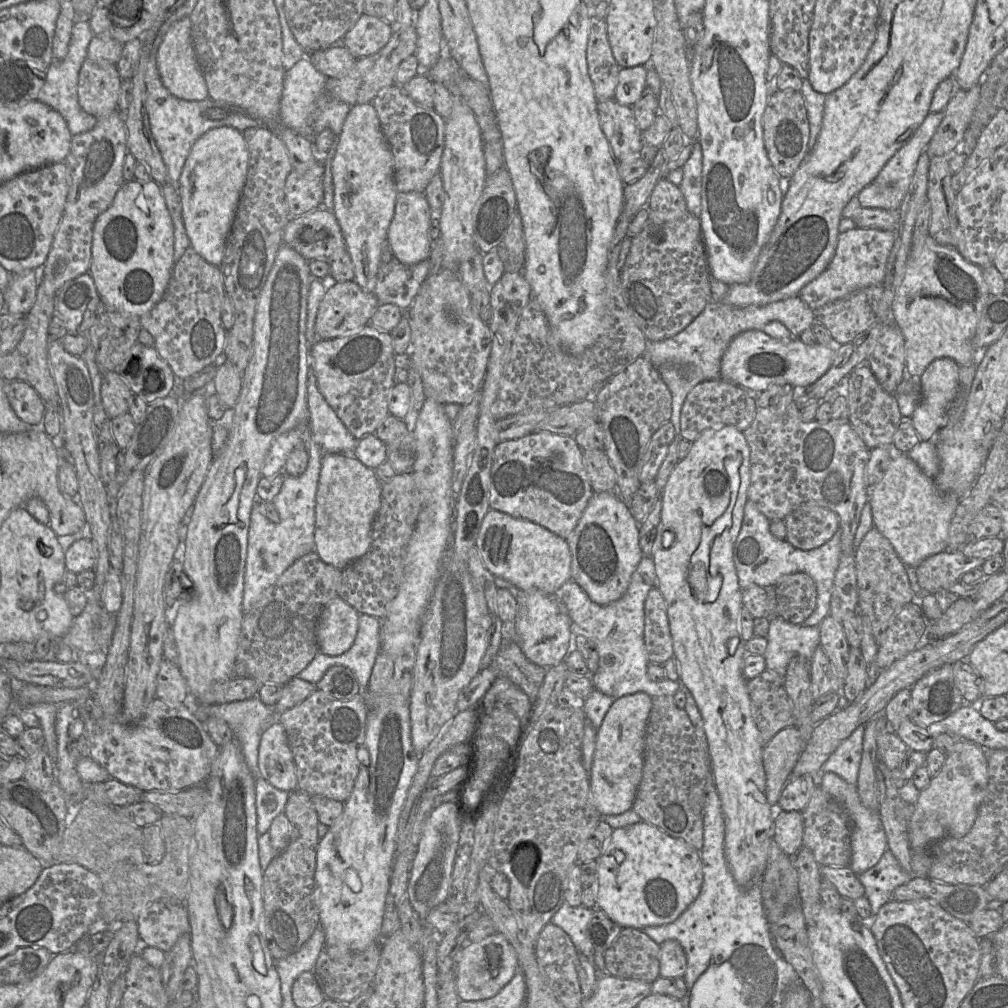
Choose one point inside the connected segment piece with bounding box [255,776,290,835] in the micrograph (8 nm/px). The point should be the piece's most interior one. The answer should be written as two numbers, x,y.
270,802

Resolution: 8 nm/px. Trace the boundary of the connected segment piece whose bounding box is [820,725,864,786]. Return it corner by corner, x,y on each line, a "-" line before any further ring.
860,725
843,740
821,766
820,772
833,772
847,783
857,786
863,751
864,725

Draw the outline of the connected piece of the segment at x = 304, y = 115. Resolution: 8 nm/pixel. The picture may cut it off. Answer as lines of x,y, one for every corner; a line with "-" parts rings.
304,57
287,70
280,100
279,123
310,139
325,128
330,129
335,137
339,137
351,106
328,96
327,79
313,66
309,57

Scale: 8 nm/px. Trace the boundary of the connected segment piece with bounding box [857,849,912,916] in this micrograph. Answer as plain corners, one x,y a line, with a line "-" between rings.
886,849
876,865
857,875
865,889
872,915
875,916
882,905
890,901
895,888
912,879
899,864
893,853

